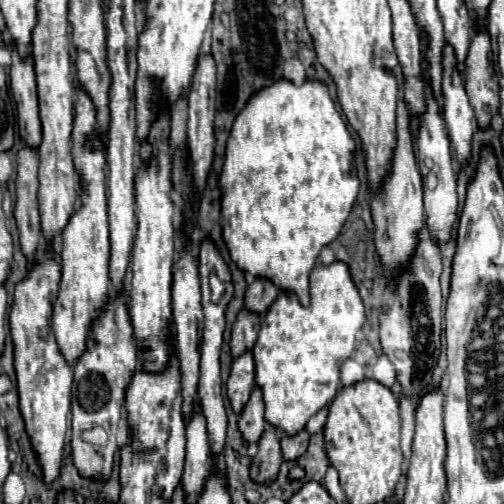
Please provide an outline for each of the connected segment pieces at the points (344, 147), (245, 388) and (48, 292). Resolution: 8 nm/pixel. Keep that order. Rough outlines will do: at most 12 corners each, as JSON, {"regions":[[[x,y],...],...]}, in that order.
{"regions":[[[277,80],[219,176],[237,268],[309,304],[359,192],[321,82]],[[253,354],[233,360],[227,398],[241,414],[255,388]],[[53,252],[15,286],[19,410],[43,480],[59,478],[73,368],[51,328]]]}

